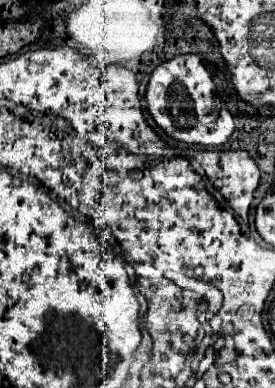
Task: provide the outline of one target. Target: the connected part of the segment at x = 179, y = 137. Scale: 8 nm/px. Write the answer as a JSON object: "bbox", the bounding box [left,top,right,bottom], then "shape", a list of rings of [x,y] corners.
{"bbox":[144,54,234,148],"shape":[[[194,54],[176,56],[156,66],[150,76],[144,100],[154,122],[176,142],[216,148],[222,146],[234,132],[232,114],[228,112],[226,104],[218,100],[210,72]]]}

